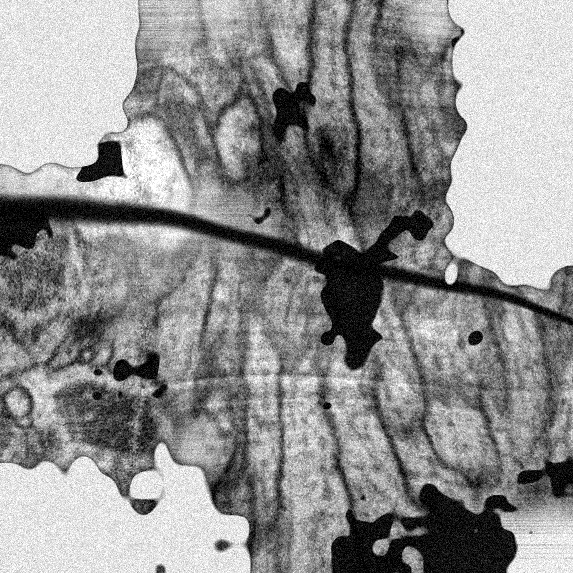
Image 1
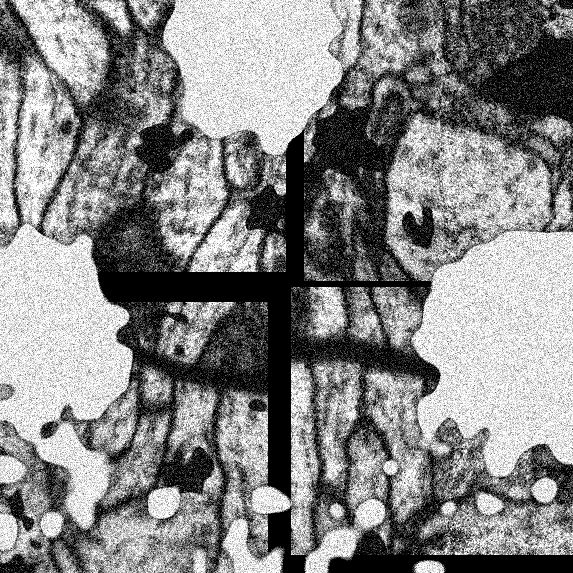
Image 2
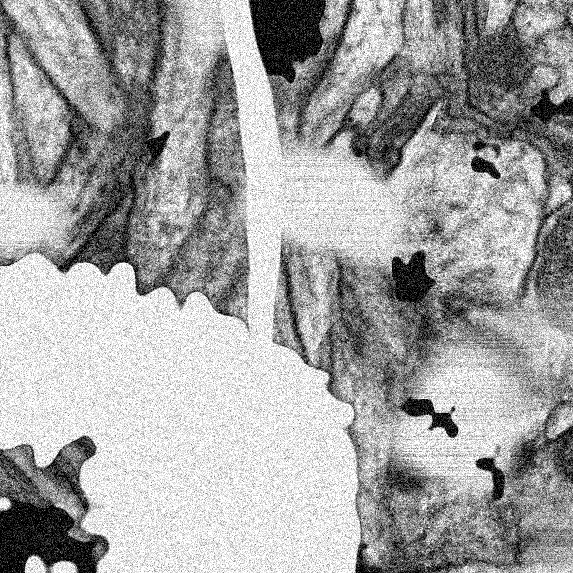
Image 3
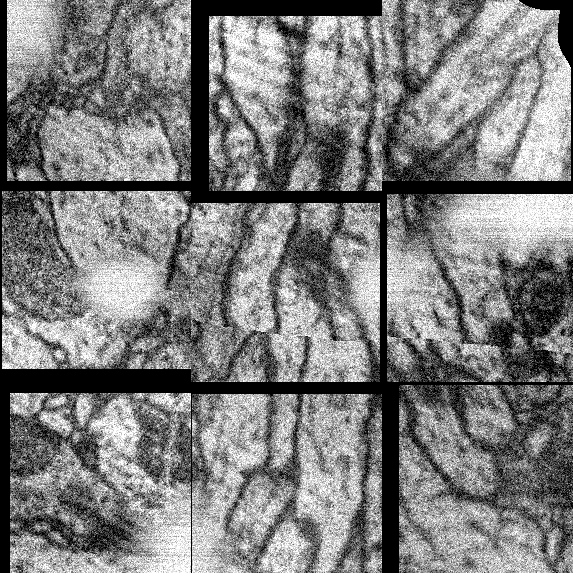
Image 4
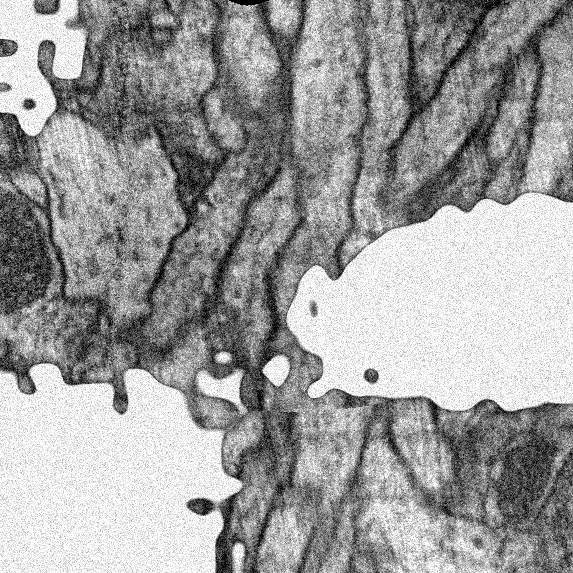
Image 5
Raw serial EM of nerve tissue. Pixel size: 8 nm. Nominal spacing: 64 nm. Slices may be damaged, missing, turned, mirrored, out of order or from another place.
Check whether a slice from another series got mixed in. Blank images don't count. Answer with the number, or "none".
none

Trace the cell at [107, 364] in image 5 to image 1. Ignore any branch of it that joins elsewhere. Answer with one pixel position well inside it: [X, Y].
[129, 333]

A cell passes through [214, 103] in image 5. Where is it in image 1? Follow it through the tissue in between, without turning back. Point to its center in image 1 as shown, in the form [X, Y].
[238, 142]

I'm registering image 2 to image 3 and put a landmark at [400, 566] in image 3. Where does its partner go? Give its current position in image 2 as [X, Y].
[427, 500]

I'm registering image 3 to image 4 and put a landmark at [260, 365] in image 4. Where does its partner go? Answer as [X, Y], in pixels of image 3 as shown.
[329, 344]

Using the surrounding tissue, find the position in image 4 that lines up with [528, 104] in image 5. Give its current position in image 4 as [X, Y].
[526, 102]

